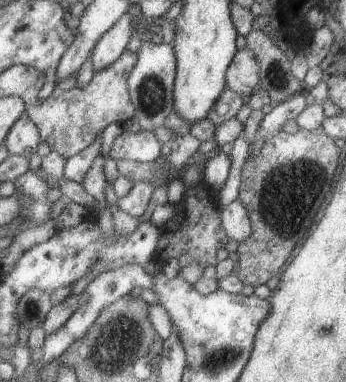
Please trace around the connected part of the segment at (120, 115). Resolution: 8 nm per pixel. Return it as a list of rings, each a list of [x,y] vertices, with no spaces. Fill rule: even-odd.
[[[125,51],[106,68],[94,72],[87,85],[75,85],[68,90],[55,87],[51,95],[43,101],[35,98],[26,103],[24,112],[35,124],[40,141],[45,142],[51,149],[62,150],[61,156],[67,159],[91,145],[97,134],[109,123],[115,122],[125,126],[134,112],[126,81],[135,62],[136,53]]]

